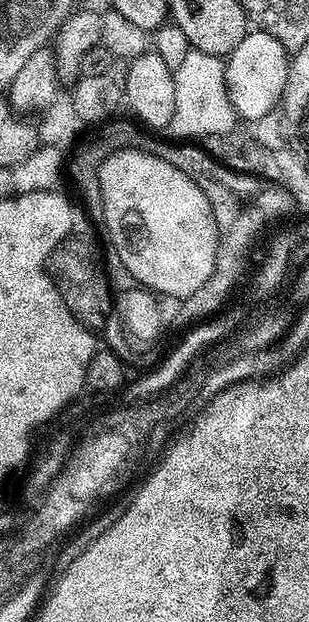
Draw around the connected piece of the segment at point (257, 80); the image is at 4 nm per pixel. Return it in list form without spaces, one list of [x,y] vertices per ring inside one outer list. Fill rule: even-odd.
[[[260,29],[250,30],[225,59],[225,84],[233,108],[242,120],[256,121],[281,102],[287,85],[290,56],[283,45]]]

